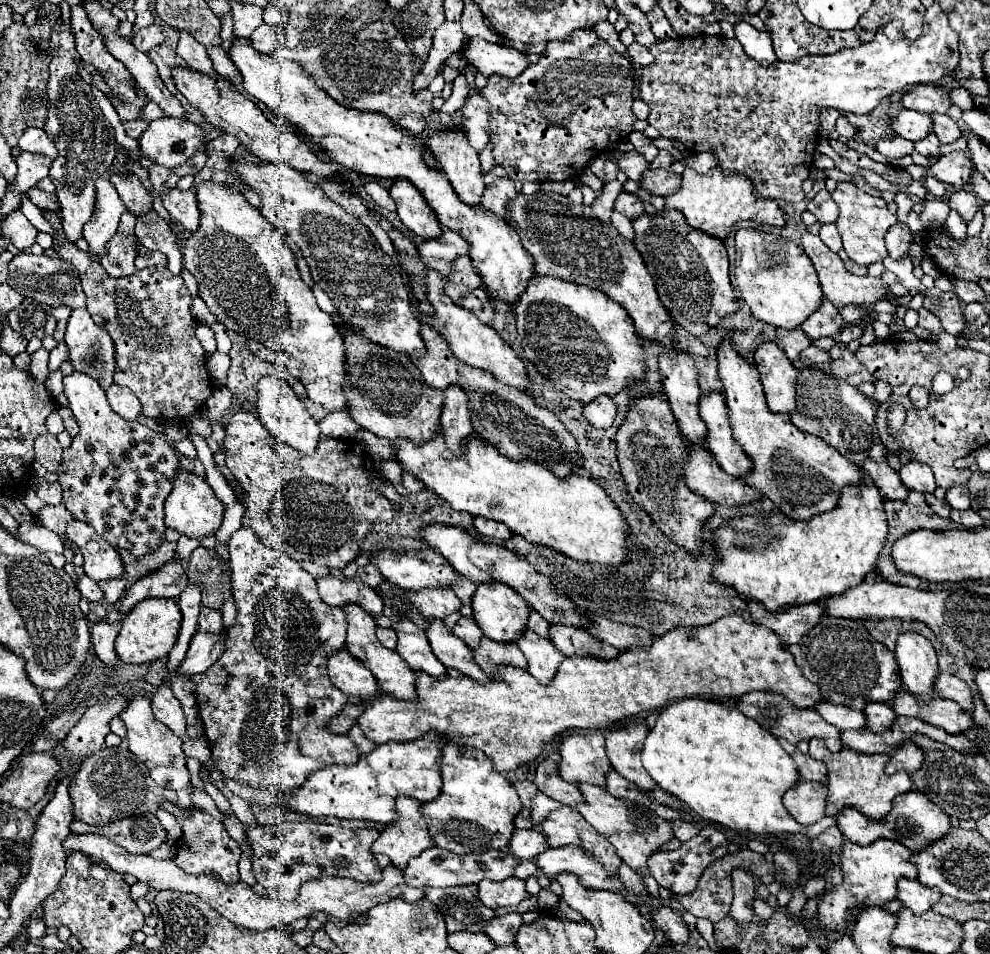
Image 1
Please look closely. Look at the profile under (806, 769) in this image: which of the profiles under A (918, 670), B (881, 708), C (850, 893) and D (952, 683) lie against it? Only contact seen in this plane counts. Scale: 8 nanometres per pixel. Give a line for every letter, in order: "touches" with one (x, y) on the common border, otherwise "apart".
A: apart
B: apart
C: apart
D: apart

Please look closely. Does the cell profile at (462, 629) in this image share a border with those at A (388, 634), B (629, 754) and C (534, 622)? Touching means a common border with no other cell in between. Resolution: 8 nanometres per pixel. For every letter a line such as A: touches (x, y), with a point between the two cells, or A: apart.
A: apart
B: apart
C: apart

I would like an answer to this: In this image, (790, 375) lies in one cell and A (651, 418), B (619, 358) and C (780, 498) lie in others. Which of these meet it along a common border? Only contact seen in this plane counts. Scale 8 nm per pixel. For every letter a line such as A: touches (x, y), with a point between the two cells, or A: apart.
A: apart
B: apart
C: touches (764, 393)

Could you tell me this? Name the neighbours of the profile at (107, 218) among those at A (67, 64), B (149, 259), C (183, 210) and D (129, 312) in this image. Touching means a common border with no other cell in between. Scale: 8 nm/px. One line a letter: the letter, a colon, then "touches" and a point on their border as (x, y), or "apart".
A: touches (95, 195)
B: apart
C: apart
D: touches (91, 259)

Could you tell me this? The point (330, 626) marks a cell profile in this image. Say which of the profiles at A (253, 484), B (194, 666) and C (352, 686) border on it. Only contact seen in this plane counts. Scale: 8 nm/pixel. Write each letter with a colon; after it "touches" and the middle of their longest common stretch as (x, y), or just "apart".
A: touches (255, 535)
B: touches (210, 666)
C: touches (330, 678)

